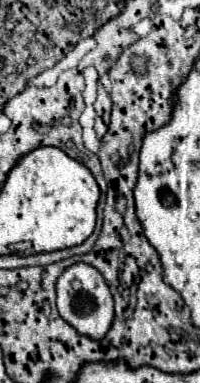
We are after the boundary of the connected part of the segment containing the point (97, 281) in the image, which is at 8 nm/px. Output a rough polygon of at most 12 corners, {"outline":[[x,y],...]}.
{"outline":[[87,263],[57,279],[59,315],[103,339],[113,321],[111,291]]}

